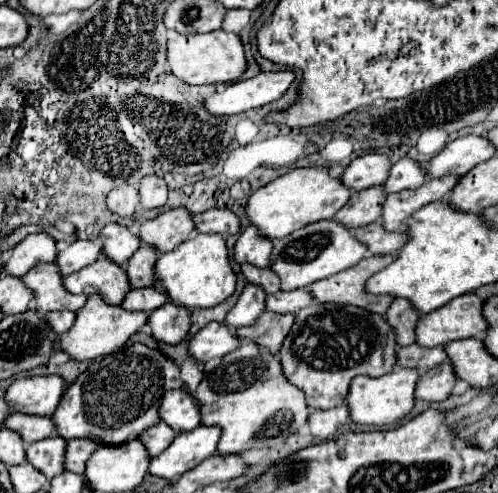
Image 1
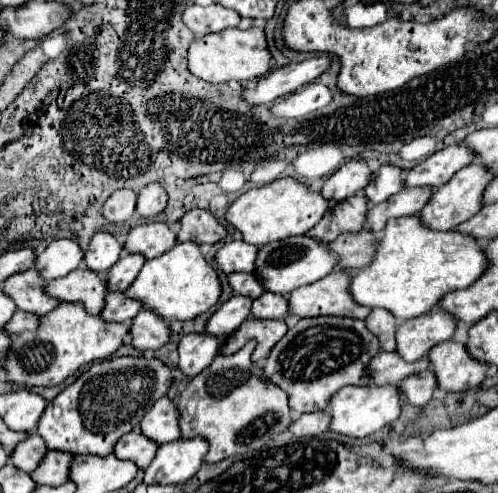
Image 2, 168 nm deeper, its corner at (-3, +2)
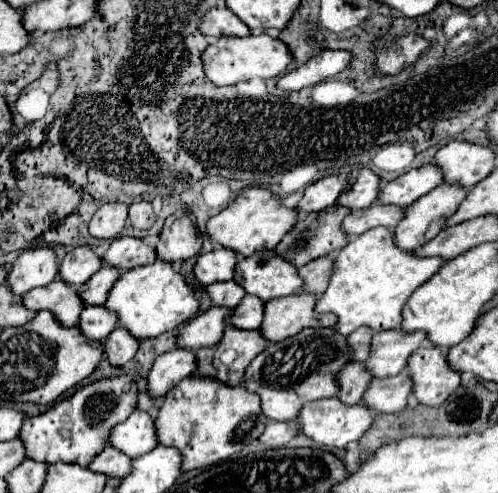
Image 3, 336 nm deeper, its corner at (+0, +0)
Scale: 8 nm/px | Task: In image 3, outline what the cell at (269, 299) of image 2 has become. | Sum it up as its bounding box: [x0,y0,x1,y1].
[228,294,264,330]

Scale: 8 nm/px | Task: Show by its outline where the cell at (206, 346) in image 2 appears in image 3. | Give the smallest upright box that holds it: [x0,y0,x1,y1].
[148,348,196,398]

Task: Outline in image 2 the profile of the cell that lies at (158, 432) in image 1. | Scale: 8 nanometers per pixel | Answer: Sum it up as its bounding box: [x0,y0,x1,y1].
[115,430,157,468]

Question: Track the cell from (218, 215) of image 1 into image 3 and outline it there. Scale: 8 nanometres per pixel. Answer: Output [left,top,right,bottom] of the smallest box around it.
[156,214,202,264]

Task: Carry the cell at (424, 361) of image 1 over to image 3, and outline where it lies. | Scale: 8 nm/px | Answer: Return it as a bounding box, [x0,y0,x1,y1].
[338,364,372,404]

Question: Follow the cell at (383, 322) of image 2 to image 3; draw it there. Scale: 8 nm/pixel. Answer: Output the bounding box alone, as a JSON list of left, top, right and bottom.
[348,328,372,362]

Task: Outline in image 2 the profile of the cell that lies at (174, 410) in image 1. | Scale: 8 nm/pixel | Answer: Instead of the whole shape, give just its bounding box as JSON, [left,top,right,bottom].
[141,396,181,444]

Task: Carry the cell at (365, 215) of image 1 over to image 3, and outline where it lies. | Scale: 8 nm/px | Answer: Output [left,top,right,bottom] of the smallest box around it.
[276,204,350,268]

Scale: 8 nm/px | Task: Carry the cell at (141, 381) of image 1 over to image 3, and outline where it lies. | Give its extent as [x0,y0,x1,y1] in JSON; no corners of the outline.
[20,376,136,466]

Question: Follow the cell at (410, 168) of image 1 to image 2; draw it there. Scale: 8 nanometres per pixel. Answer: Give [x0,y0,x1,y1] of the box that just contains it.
[365,166,405,204]

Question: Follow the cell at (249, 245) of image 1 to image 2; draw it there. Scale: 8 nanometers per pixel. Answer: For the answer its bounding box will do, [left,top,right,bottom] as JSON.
[217,240,257,274]

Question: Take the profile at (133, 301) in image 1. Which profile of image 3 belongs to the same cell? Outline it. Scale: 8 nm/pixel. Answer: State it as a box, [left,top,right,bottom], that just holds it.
[78,306,118,342]

